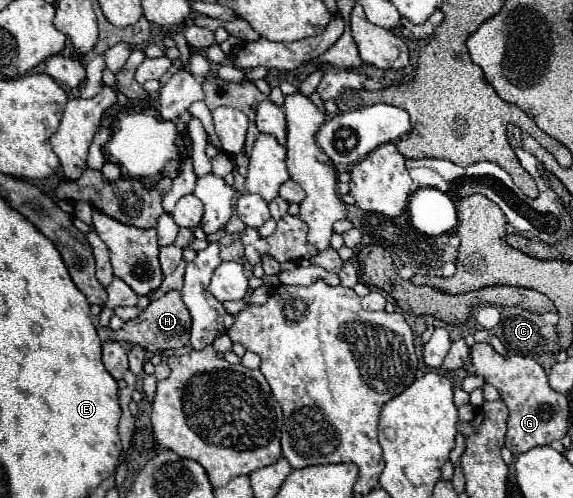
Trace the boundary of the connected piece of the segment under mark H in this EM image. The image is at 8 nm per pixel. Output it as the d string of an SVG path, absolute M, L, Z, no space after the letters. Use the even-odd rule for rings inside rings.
M169 291L163 297L149 303L149 307L137 317L127 321L119 331L111 333L113 341L127 341L131 345L141 345L145 351L165 351L165 349L181 349L189 343L189 329L191 329L191 315L181 299L179 291Z

